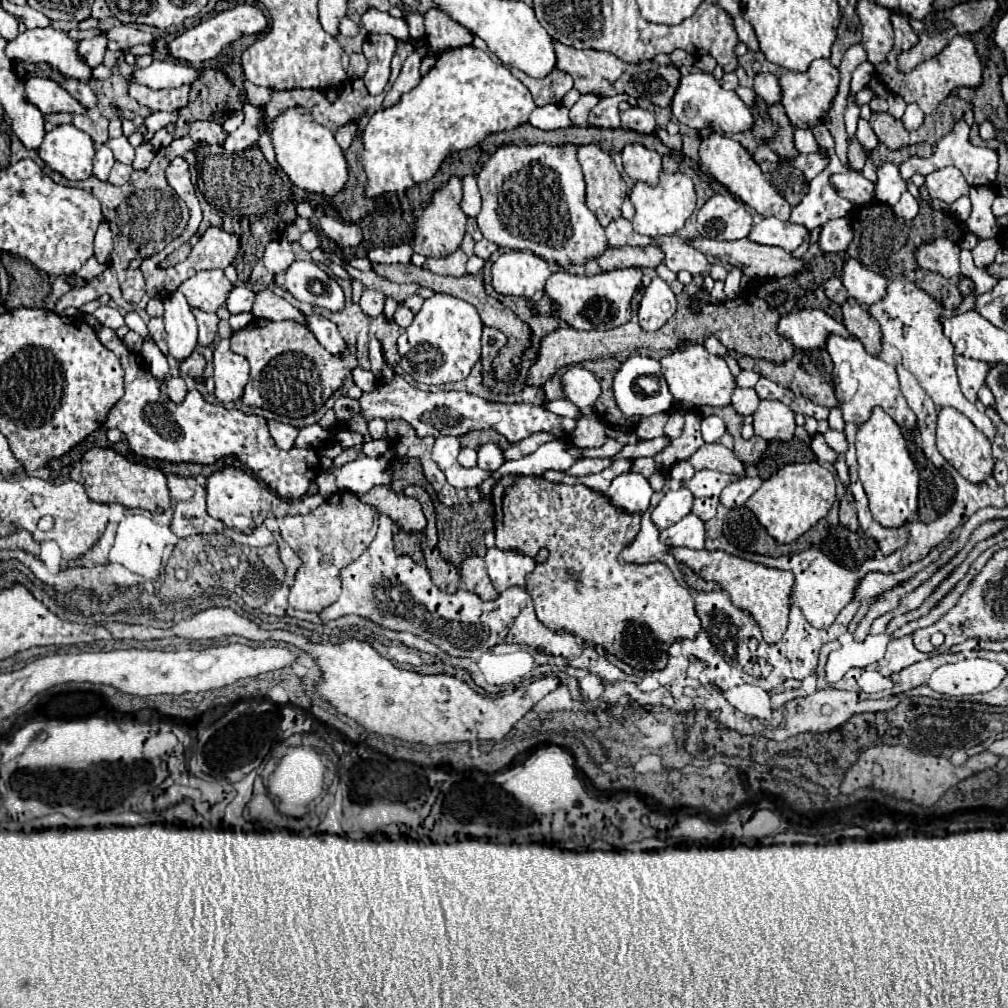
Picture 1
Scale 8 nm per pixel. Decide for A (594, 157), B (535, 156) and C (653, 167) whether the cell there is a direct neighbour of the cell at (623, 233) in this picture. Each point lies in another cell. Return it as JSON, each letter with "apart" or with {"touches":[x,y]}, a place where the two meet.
{"A":{"touches":[614,220]},"B":{"touches":[606,237]},"C":"apart"}

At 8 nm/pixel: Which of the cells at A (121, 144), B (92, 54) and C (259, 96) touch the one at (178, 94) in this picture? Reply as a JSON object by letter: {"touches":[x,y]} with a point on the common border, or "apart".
{"A":"apart","B":"apart","C":"apart"}

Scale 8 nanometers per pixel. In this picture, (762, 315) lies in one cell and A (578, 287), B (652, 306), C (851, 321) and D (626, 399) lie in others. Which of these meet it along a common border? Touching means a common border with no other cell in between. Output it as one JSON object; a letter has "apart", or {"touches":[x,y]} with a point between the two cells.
{"A":{"touches":[608,328]},"B":{"touches":[658,328]},"C":"apart","D":{"touches":[642,355]}}

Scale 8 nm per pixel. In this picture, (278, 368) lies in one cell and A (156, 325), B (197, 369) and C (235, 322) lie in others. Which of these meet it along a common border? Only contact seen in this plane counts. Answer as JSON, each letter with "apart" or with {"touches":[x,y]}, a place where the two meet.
{"A":"apart","B":"apart","C":{"touches":[244,326]}}

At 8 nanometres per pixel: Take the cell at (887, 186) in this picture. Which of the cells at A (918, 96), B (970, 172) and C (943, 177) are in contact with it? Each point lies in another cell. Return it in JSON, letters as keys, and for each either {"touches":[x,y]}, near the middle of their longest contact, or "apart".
{"A":"apart","B":{"touches":[901,174]},"C":"apart"}

